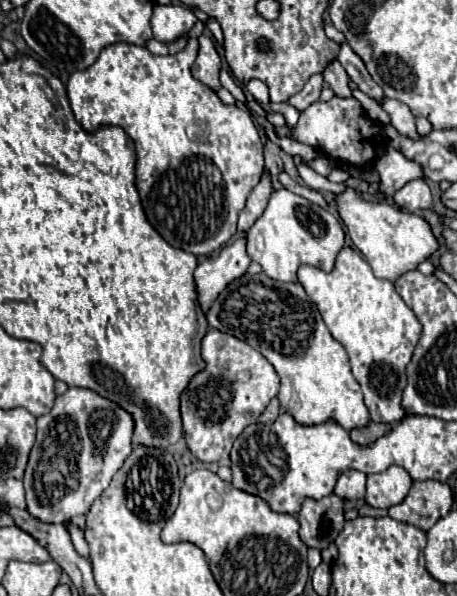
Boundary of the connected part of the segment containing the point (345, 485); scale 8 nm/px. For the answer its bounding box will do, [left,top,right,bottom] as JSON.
[334,470,366,500]

